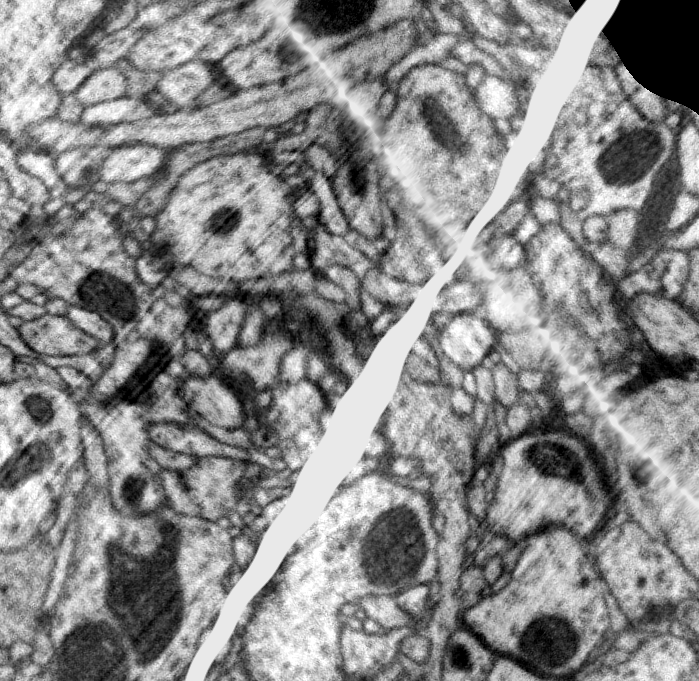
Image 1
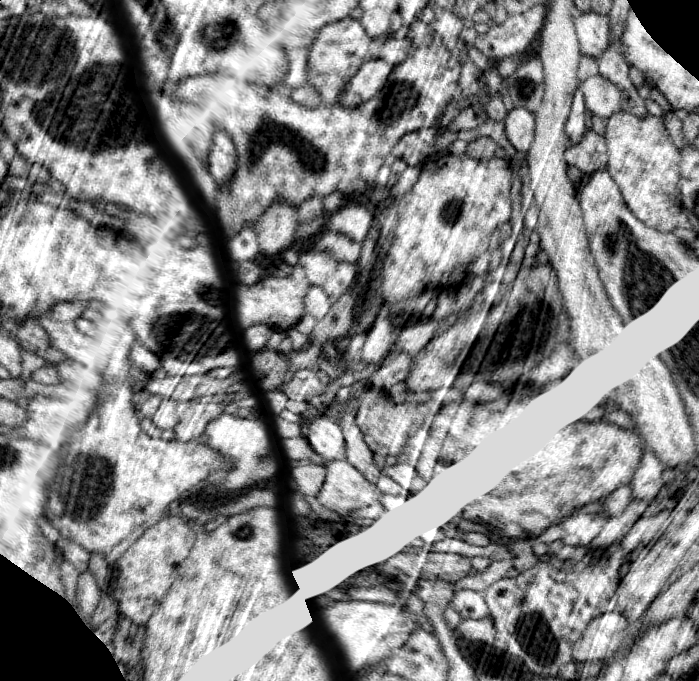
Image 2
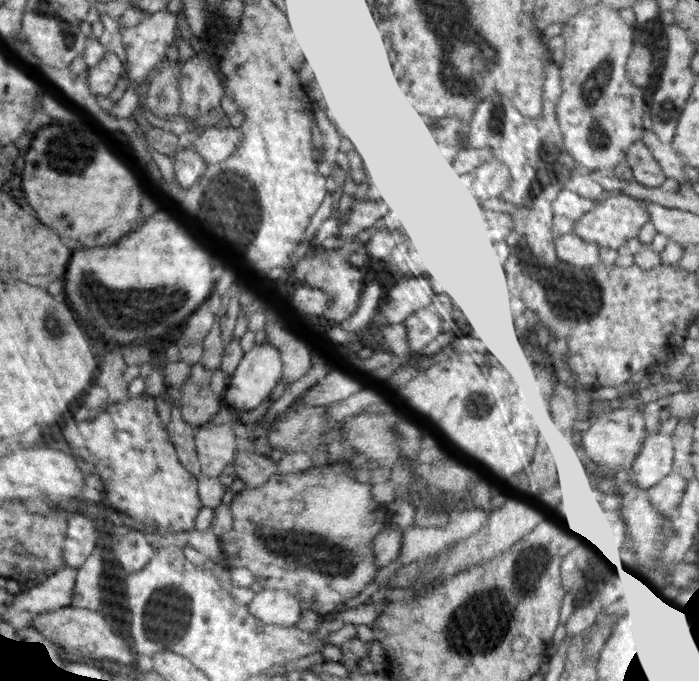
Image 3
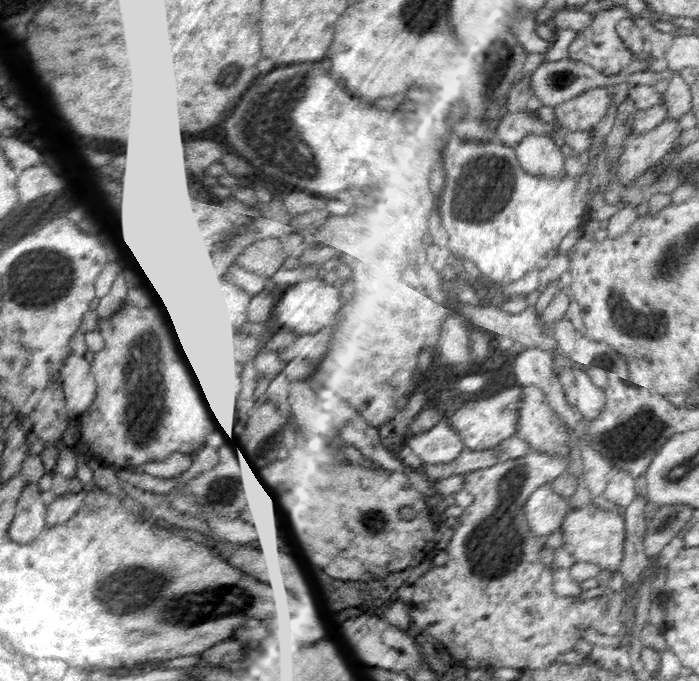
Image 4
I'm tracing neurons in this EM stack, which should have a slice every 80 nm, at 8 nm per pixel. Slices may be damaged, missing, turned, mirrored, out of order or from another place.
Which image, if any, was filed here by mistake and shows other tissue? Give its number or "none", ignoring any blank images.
none

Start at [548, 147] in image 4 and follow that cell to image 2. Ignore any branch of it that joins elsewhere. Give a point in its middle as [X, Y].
[113, 481]

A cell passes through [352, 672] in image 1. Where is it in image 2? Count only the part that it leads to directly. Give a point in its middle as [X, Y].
[67, 339]

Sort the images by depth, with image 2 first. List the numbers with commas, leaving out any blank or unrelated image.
2, 1, 3, 4

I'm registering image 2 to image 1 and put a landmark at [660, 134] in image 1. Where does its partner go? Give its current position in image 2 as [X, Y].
[553, 663]

